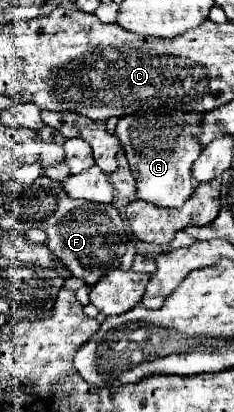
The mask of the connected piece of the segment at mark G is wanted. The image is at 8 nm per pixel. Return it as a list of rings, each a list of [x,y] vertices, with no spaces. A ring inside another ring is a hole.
[[[130,114],[118,120],[116,136],[122,142],[132,174],[138,182],[140,200],[160,208],[180,208],[192,196],[192,164],[202,150],[198,134],[166,134],[164,128],[154,128],[154,114]]]

